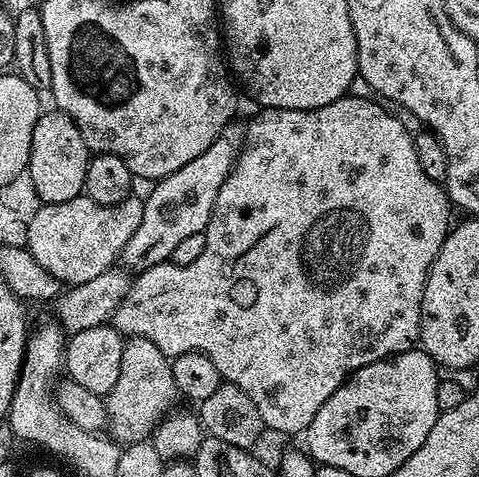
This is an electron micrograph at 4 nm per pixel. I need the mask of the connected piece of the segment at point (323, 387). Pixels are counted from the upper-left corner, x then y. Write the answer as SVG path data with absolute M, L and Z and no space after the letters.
M353 95L340 96L335 102L327 102L327 106L311 110L267 108L258 111L249 129L244 129L245 145L215 198L213 213L204 230L203 254L199 254L199 258L187 266L166 262L136 273L123 302L119 302L111 319L112 327L122 337L147 338L147 342L155 342L155 346L159 346L164 356L172 358L188 352L201 352L211 358L222 381L239 386L239 390L243 390L243 394L255 402L255 410L259 410L266 429L274 428L277 432L304 433L311 418L319 414L319 406L323 406L323 402L327 402L327 398L339 390L341 383L352 372L358 372L371 362L386 360L389 356L398 356L401 352L418 347L421 338L421 303L427 274L451 227L449 198L438 181L423 174L423 166L419 166L419 158L415 158L414 133L408 132L404 122L392 116L384 103Z

